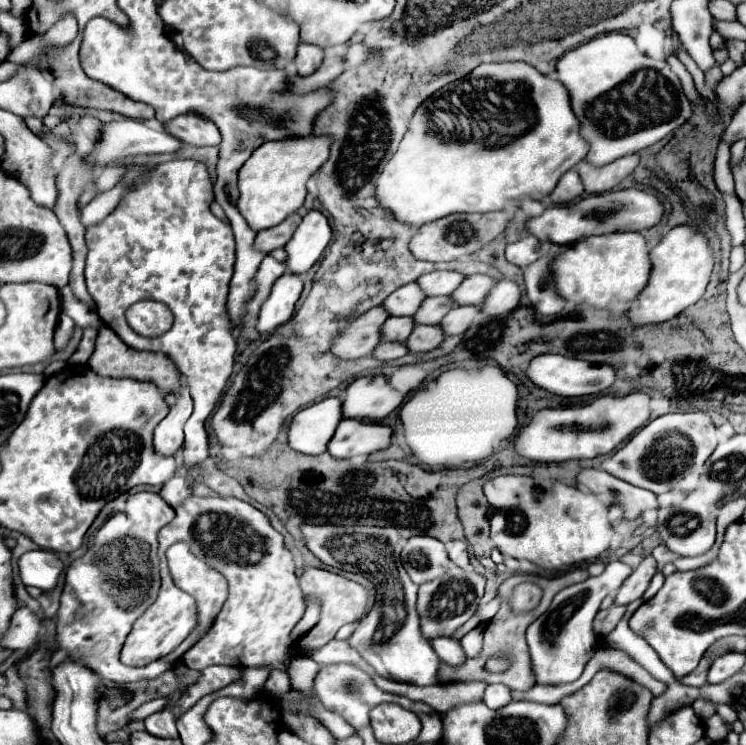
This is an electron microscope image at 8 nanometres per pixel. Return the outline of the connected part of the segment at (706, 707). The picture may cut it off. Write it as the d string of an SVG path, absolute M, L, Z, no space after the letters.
M696 700L694 704L692 704L692 708L694 708L694 712L696 712L696 716L698 718L702 718L702 720L706 720L706 718L710 718L716 710L716 706L712 704L712 702L708 702L708 700Z

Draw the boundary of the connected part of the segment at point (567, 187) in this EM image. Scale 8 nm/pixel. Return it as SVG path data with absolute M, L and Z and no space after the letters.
M568 170L568 174L564 174L558 182L558 186L554 188L554 192L550 194L550 200L554 204L568 204L576 198L580 198L584 194L584 186L580 182L580 176L576 170Z

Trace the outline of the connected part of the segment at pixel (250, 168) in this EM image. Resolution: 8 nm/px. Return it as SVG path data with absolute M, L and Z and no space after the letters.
M322 136L292 138L286 142L266 142L252 152L252 156L238 170L238 210L254 232L272 228L294 214L306 198L306 180L328 158L332 140Z

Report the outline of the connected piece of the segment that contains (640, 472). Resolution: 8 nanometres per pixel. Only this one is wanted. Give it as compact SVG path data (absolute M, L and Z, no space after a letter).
M706 412L664 414L646 424L620 450L610 454L600 468L624 482L646 488L654 494L664 494L674 488L672 484L676 480L682 480L688 472L700 468L710 458L716 444L716 426Z

